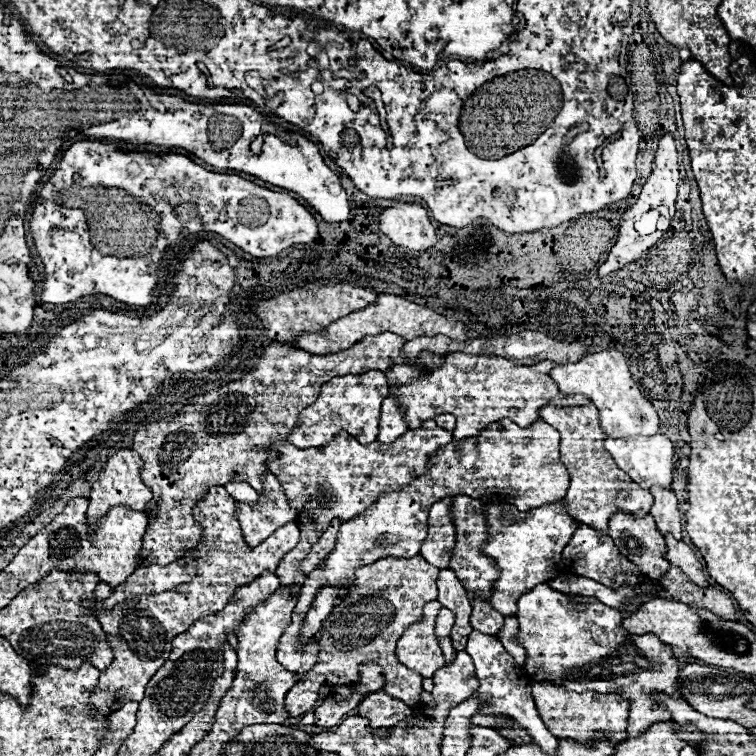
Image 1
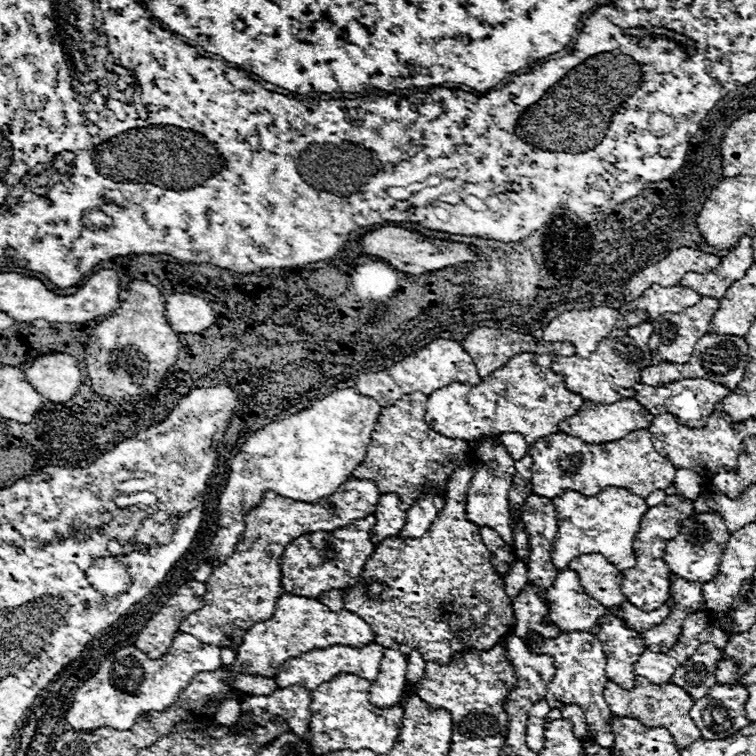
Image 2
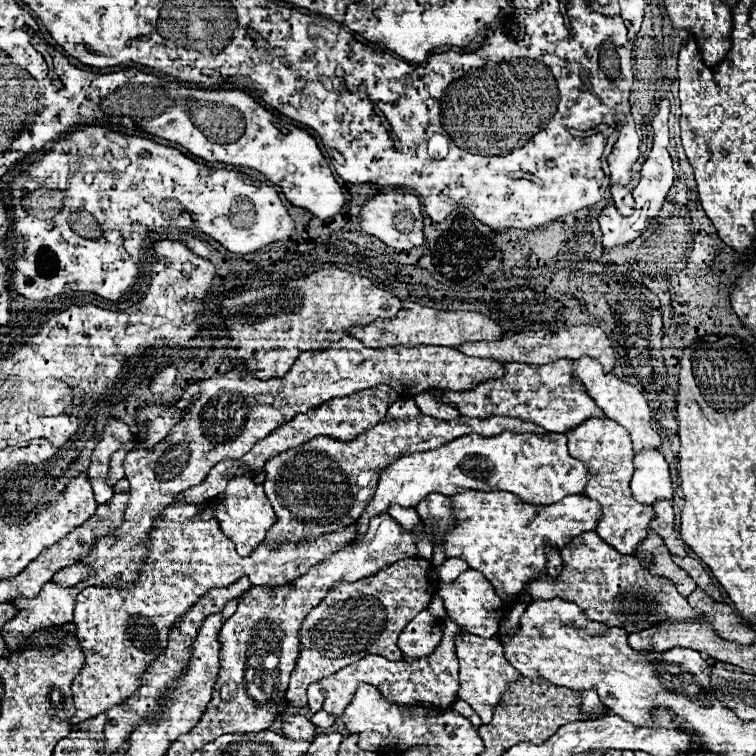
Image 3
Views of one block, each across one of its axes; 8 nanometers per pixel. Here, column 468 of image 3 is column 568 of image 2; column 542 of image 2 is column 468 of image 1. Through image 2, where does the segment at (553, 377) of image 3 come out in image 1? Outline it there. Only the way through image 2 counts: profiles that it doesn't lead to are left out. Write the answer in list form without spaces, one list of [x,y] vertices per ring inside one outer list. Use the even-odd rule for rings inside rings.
[[[454,352],[444,358],[444,364],[430,374],[422,374],[412,366],[394,366],[386,372],[390,394],[402,402],[404,420],[410,430],[422,426],[424,420],[436,418],[438,414],[454,414],[456,426],[454,440],[476,436],[486,424],[492,424],[502,418],[510,418],[518,426],[530,426],[534,420],[540,420],[542,406],[588,406],[590,398],[582,394],[570,396],[560,394],[556,382],[548,378],[548,370],[556,366],[554,362],[540,362],[534,366],[518,366],[500,356],[480,356]]]

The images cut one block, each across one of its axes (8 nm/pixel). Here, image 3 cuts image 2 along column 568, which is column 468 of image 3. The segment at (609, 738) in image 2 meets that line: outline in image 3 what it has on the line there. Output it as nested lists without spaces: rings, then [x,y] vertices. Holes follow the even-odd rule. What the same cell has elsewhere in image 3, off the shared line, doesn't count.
[[[460,632],[454,638],[456,654],[460,662],[460,690],[458,698],[468,702],[476,714],[482,718],[482,724],[488,724],[492,720],[492,712],[496,704],[500,702],[502,694],[506,692],[508,682],[514,682],[520,678],[520,674],[508,664],[504,658],[504,650],[496,638],[480,638],[468,632]]]

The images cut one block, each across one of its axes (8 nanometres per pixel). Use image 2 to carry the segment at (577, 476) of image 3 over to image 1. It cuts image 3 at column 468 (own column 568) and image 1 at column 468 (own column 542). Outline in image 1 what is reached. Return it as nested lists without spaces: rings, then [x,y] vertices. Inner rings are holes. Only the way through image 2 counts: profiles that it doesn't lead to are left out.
[[[508,418],[488,424],[484,430],[480,430],[478,436],[460,442],[454,440],[452,444],[442,446],[438,454],[434,454],[432,462],[428,462],[428,470],[416,476],[412,484],[404,486],[398,492],[380,494],[380,498],[368,510],[364,510],[364,514],[356,514],[340,526],[336,548],[326,558],[326,566],[312,570],[304,580],[298,604],[292,614],[292,624],[288,626],[278,644],[278,662],[290,672],[296,672],[298,676],[304,676],[316,664],[318,644],[314,642],[314,638],[304,646],[304,652],[296,650],[304,614],[308,612],[316,592],[324,586],[324,582],[332,586],[338,584],[338,598],[344,598],[348,594],[350,582],[354,580],[356,568],[372,564],[386,556],[412,558],[420,554],[420,546],[428,530],[428,510],[440,498],[466,494],[470,498],[494,498],[504,502],[512,500],[512,504],[520,512],[562,500],[570,486],[570,474],[560,462],[558,448],[560,434],[550,424],[538,420],[528,428],[520,428]]]

